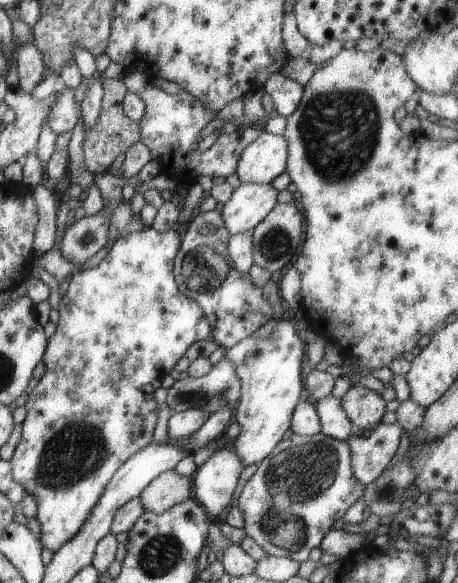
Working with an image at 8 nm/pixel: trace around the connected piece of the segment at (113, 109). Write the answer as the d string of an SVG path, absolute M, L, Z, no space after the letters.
M122 77L116 79L102 78L103 98L101 101L101 112L96 120L96 125L90 127L88 135L82 143L84 151L84 167L94 176L104 174L109 171L110 165L118 155L126 153L136 142L140 142L140 124L129 117L126 117L123 108L123 101L127 90Z

